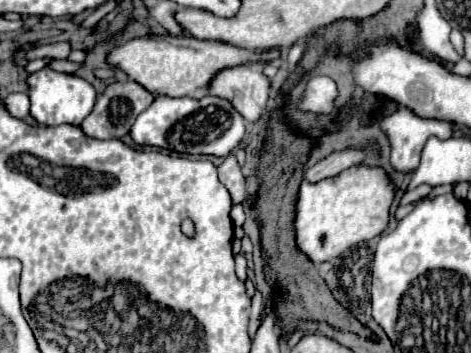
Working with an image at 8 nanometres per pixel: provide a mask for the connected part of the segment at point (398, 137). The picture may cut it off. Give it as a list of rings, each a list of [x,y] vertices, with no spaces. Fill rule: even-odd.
[[[397,109],[381,123],[391,143],[391,165],[399,173],[413,173],[415,159],[419,159],[429,137],[449,139],[453,123],[439,123],[437,119],[419,119],[411,111]]]

